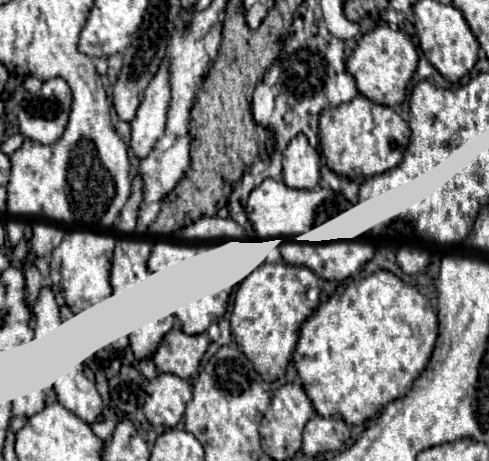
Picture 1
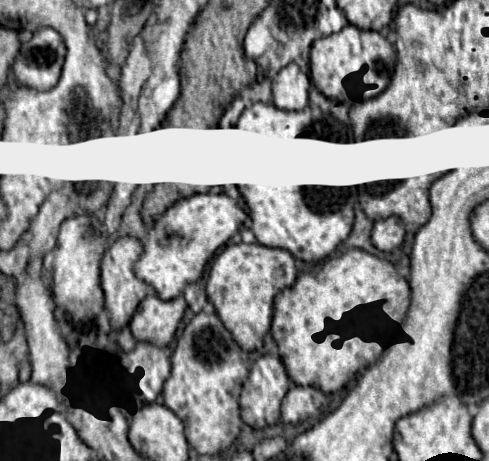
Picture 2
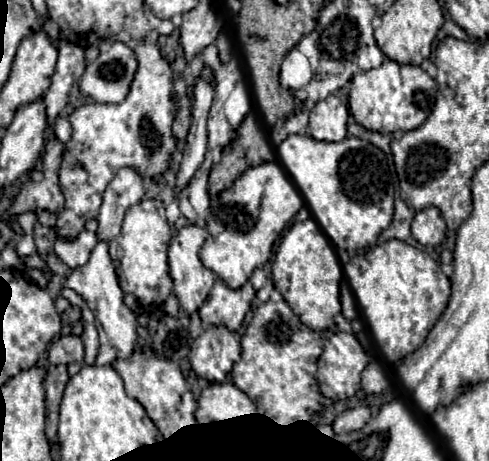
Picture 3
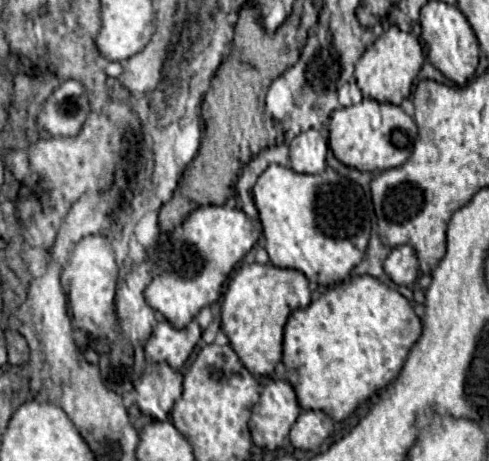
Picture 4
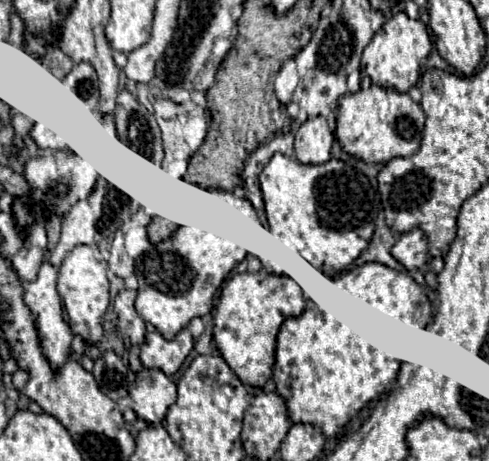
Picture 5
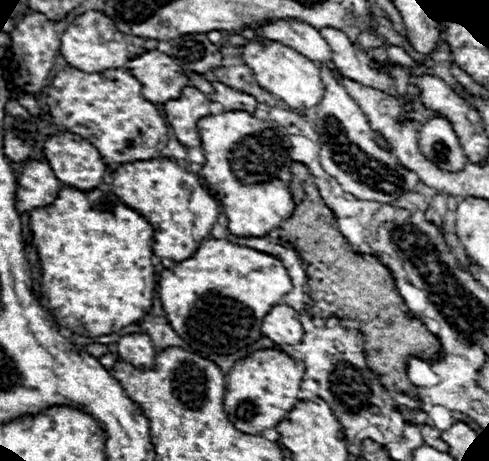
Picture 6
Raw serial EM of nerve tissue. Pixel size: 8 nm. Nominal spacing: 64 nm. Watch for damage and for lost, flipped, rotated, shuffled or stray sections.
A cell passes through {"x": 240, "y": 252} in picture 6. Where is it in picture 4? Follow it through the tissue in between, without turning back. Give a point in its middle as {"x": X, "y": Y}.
{"x": 315, "y": 224}

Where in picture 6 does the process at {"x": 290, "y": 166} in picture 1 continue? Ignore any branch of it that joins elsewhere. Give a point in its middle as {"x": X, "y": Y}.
{"x": 281, "y": 324}

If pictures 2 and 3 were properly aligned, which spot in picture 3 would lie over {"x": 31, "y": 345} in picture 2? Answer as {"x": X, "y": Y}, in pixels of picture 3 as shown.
{"x": 98, "y": 329}

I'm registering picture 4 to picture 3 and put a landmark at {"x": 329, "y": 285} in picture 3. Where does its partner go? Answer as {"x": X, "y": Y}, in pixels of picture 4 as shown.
{"x": 275, "y": 330}

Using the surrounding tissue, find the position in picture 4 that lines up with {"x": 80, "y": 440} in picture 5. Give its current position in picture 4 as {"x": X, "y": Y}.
{"x": 84, "y": 433}

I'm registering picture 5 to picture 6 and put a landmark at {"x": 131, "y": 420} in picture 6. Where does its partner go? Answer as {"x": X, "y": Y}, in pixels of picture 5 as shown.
{"x": 474, "y": 217}

